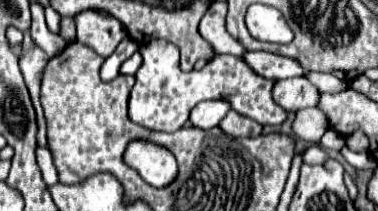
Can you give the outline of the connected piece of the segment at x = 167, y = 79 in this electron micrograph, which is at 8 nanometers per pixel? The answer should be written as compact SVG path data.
M165 39L149 41L141 47L141 55L143 65L137 71L137 81L129 95L129 119L137 125L173 133L185 125L189 111L205 99L225 99L231 103L231 109L261 125L281 125L287 117L285 109L271 99L273 81L259 77L241 57L215 55L203 69L185 73L179 67L179 49Z

